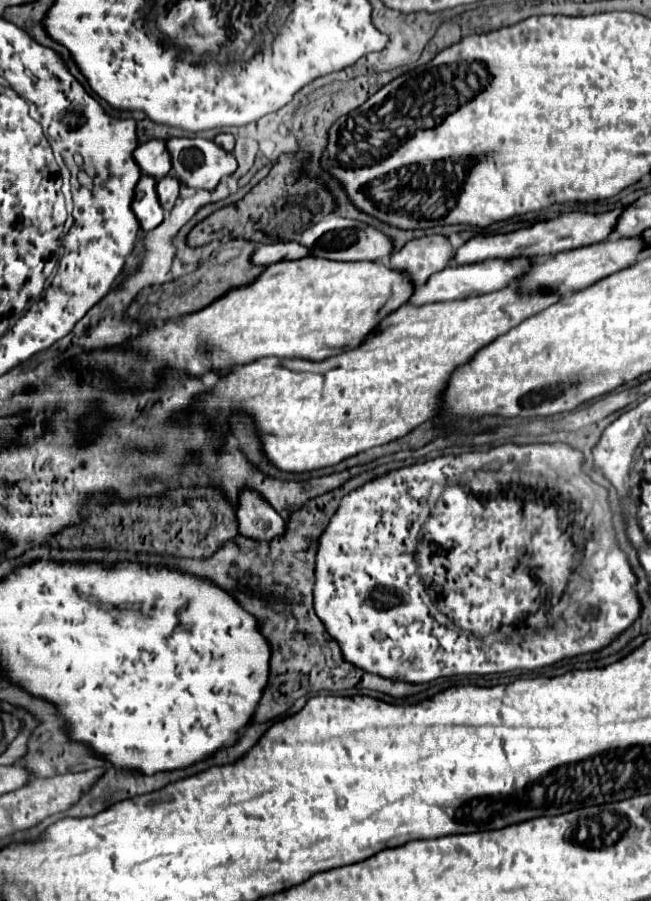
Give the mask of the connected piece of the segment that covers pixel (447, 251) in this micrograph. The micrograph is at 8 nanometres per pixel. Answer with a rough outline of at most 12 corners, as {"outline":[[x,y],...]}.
{"outline":[[443,235],[409,241],[391,269],[407,271],[415,285],[445,269],[453,247]]}

